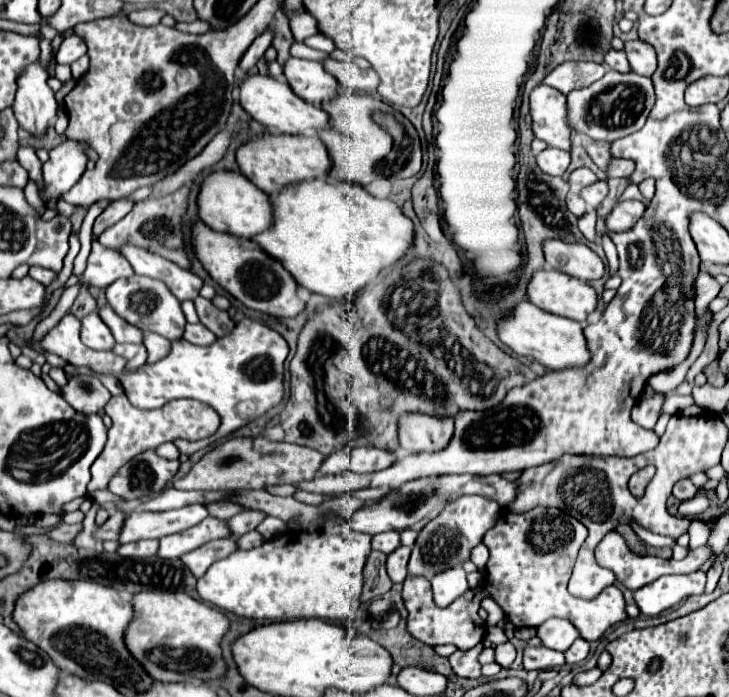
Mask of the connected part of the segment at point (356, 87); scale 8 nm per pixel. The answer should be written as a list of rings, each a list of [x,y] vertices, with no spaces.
[[[325,58],[323,68],[335,76],[339,80],[341,86],[345,86],[351,92],[365,92],[365,94],[373,94],[379,86],[379,76],[375,74],[375,70],[361,70],[357,68],[353,62],[337,62],[333,58]]]

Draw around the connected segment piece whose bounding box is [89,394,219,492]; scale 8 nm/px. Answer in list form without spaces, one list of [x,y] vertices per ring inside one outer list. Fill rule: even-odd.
[[[121,394],[121,396],[113,396],[107,402],[105,414],[113,420],[113,426],[109,430],[109,440],[107,440],[103,452],[91,466],[93,478],[89,482],[89,492],[105,490],[111,476],[115,476],[123,464],[127,464],[137,454],[143,454],[145,450],[155,450],[163,442],[173,442],[175,438],[201,440],[201,438],[215,434],[215,430],[219,428],[217,412],[211,410],[211,406],[197,402],[197,400],[173,400],[159,410],[139,410],[139,408],[131,406],[131,402],[127,400],[125,394]]]

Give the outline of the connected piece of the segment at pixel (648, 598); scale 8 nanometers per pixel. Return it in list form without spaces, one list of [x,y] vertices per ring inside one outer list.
[[[693,572],[683,576],[677,574],[677,576],[657,578],[655,582],[635,590],[633,598],[641,614],[657,616],[691,594],[703,594],[703,590],[705,590],[705,574]]]

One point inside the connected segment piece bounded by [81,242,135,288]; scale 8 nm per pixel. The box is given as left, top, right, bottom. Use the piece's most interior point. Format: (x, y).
(104, 266)

